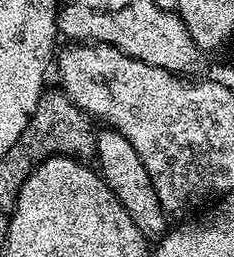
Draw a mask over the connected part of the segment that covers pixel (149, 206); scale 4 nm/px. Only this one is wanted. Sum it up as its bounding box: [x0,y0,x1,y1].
[96,128,168,240]

